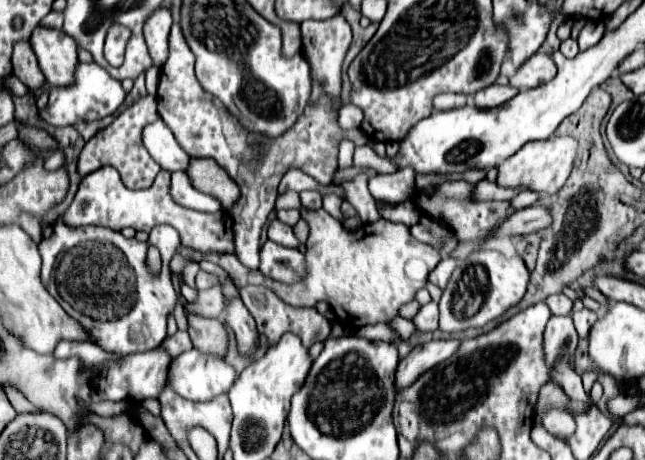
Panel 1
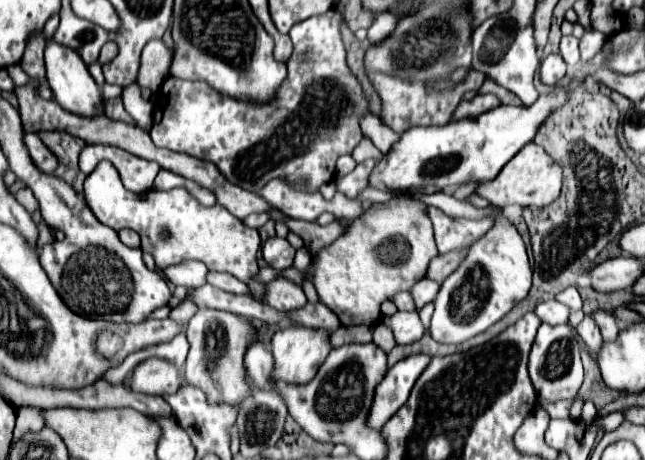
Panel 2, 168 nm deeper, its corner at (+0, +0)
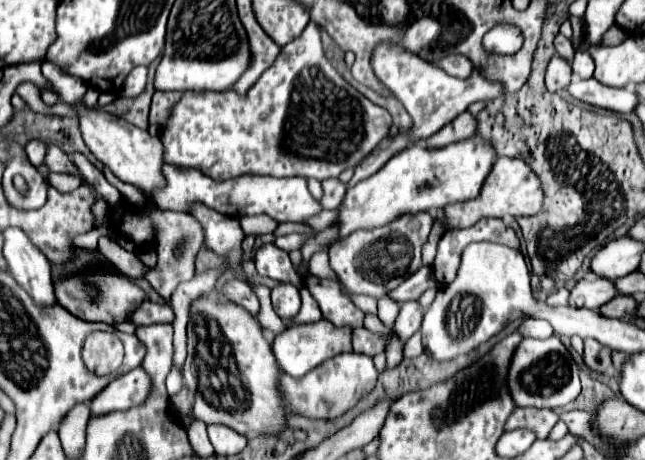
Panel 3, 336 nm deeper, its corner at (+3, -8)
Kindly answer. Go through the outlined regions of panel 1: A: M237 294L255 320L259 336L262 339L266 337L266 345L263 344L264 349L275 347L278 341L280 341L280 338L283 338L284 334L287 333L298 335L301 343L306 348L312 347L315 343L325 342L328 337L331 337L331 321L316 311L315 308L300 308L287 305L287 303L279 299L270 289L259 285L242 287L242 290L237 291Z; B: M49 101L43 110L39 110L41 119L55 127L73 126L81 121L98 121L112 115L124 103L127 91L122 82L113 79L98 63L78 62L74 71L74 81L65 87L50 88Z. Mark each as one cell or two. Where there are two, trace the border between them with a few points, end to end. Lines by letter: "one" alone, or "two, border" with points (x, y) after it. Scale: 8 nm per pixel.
A: one
B: one

